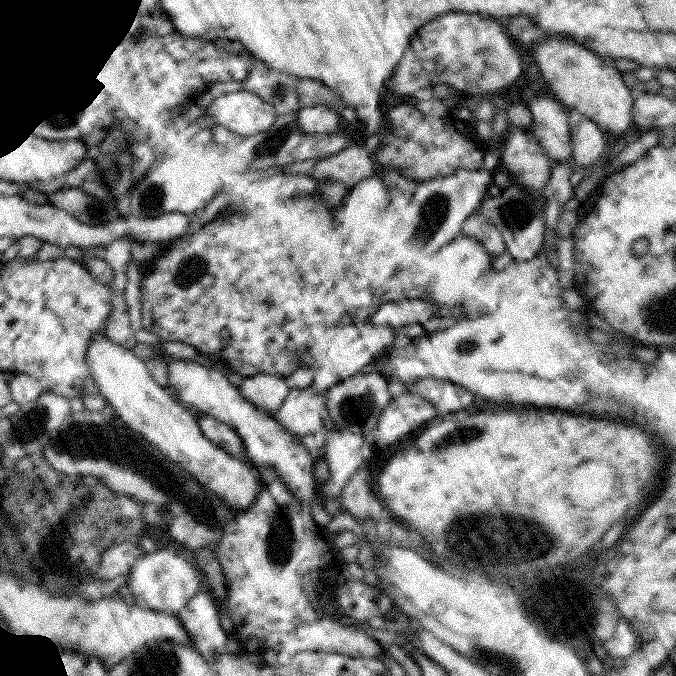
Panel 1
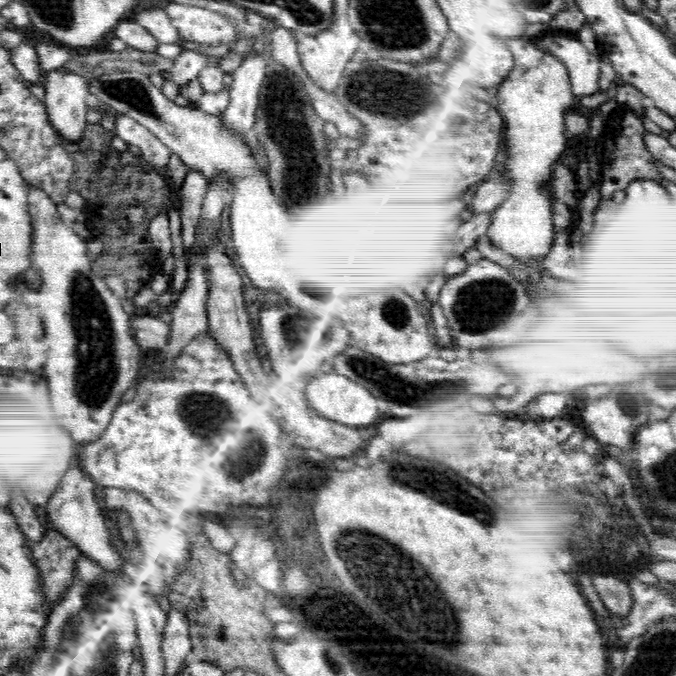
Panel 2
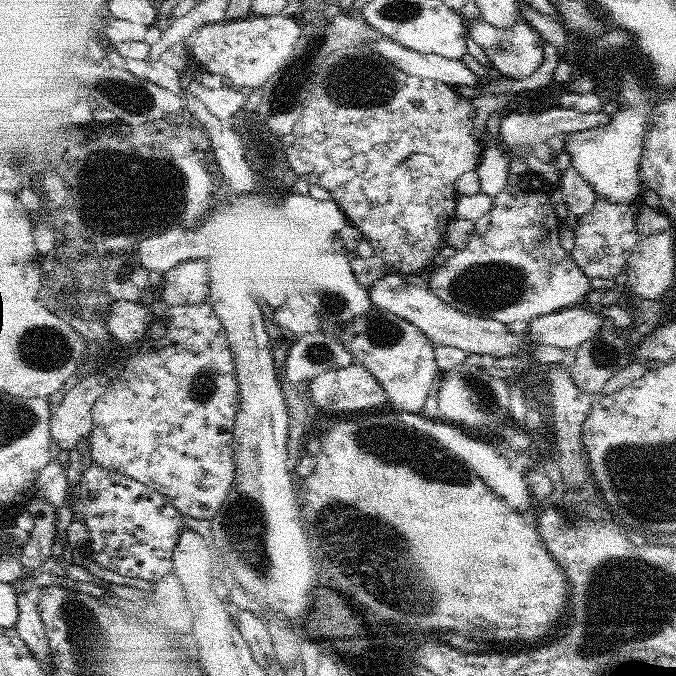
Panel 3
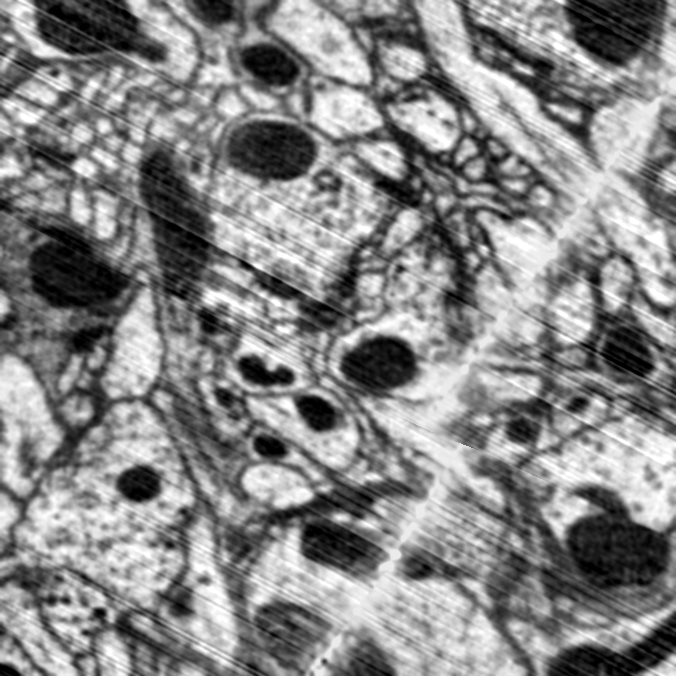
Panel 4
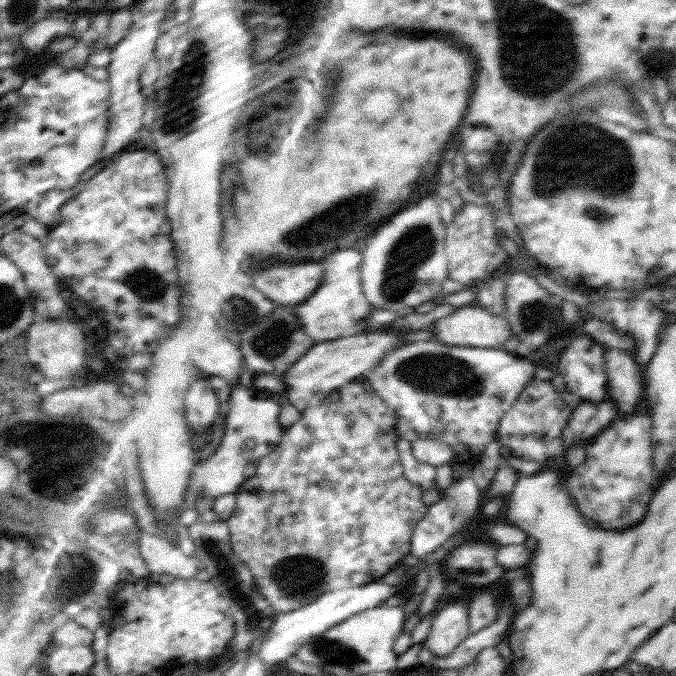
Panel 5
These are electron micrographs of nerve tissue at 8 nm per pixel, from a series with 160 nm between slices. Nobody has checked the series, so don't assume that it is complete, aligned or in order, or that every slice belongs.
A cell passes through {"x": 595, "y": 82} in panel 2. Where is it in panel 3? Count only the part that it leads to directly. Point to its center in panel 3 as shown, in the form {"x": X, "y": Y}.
{"x": 517, "y": 53}

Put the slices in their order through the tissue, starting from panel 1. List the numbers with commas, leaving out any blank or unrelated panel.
1, 5, 3, 4, 2

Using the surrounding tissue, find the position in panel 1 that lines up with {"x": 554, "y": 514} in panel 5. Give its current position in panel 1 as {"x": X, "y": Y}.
{"x": 392, "y": 67}

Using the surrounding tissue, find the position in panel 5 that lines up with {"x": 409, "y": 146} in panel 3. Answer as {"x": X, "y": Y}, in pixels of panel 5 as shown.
{"x": 347, "y": 516}

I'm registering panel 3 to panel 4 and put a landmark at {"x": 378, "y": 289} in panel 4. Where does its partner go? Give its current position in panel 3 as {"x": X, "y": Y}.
{"x": 470, "y": 213}

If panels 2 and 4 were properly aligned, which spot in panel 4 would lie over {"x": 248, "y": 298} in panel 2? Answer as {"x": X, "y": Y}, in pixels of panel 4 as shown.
{"x": 175, "y": 375}

